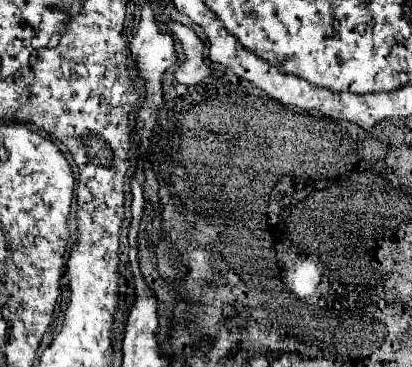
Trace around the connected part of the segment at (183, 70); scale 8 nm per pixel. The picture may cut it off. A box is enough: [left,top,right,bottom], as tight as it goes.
[168,22,210,84]

